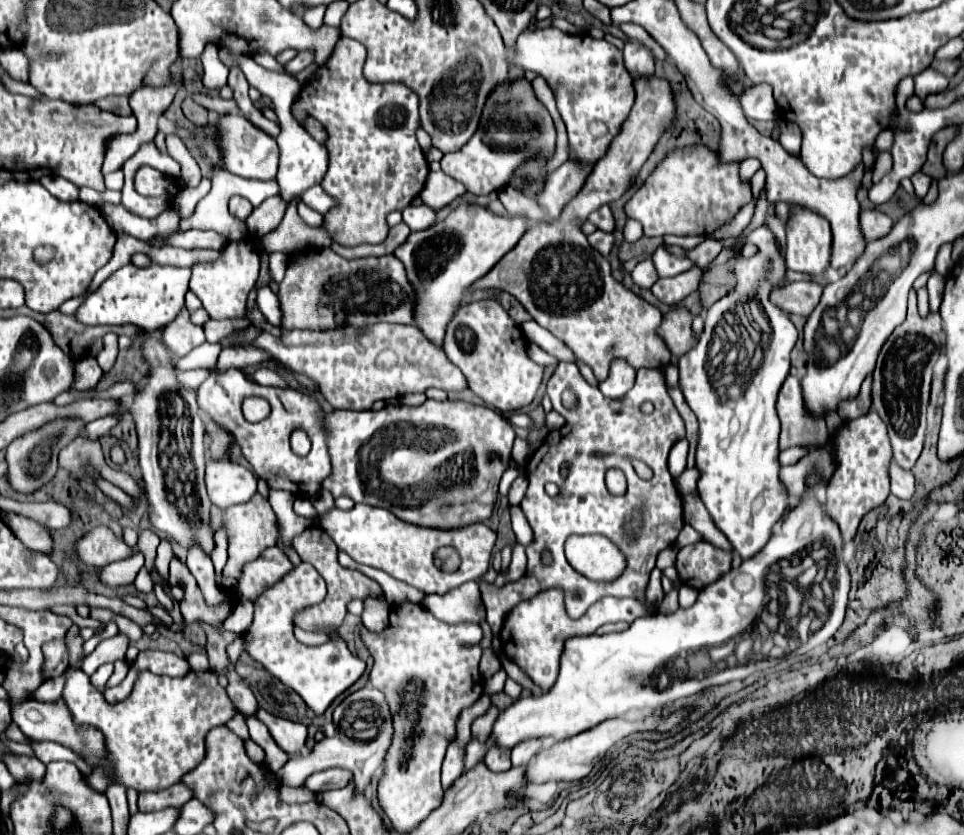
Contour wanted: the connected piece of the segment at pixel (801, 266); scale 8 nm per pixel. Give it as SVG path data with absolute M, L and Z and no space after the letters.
M791 203L791 215L785 223L787 229L787 267L793 271L807 271L813 275L813 281L825 285L825 269L829 265L831 257L831 227L827 219L823 219L819 213Z

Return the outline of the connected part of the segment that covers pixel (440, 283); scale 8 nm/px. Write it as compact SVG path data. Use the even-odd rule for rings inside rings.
M461 203L443 221L425 229L411 231L411 235L395 249L395 255L405 263L407 277L417 291L417 321L415 325L437 345L443 343L445 327L455 315L469 285L489 273L493 265L509 253L527 231L525 217L495 215L487 207L475 203Z

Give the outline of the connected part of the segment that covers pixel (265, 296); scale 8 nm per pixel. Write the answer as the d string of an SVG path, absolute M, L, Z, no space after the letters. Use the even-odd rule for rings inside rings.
M271 287L259 289L259 295L257 295L257 307L259 307L259 311L265 315L265 319L267 319L273 327L281 327L283 313L281 313L279 299L277 299L277 295L271 291Z

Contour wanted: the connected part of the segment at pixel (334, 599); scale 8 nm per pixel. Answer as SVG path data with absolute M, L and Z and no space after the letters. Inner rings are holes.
M309 527L305 533L297 535L295 541L293 541L293 547L295 551L299 553L299 557L307 563L313 563L313 567L319 571L319 575L325 579L327 583L327 597L323 599L321 605L315 605L307 611L301 611L299 617L297 617L297 627L305 629L305 631L321 631L321 629L337 629L341 623L343 623L343 617L345 617L345 611L347 611L347 603L351 599L365 599L367 595L381 595L381 587L365 577L363 573L359 571L349 571L345 567L339 565L337 561L337 547L333 543L333 539L319 527Z

